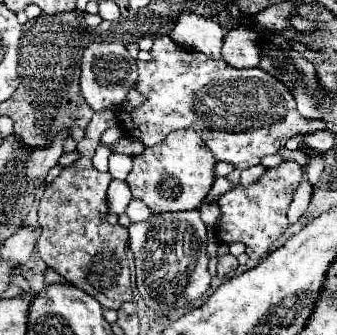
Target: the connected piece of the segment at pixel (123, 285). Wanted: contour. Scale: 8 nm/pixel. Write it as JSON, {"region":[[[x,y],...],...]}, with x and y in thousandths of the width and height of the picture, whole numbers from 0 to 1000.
{"region":[[[341,331],[276,337],[276,355],[252,379],[252,409],[228,427],[234,475],[217,493],[193,499],[122,588],[122,701],[110,713],[110,749],[122,773],[205,845],[223,845],[234,863],[276,881],[312,922],[353,922],[359,904],[395,899],[383,779],[371,749],[377,701],[359,672],[323,672],[318,660],[312,576],[329,522],[294,516],[270,487],[282,445],[300,427],[306,391],[335,373],[347,373]]]}

